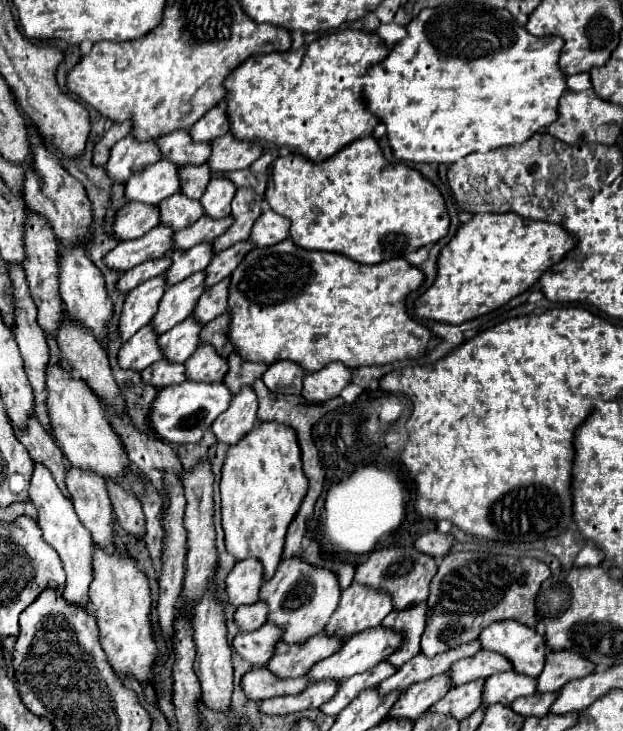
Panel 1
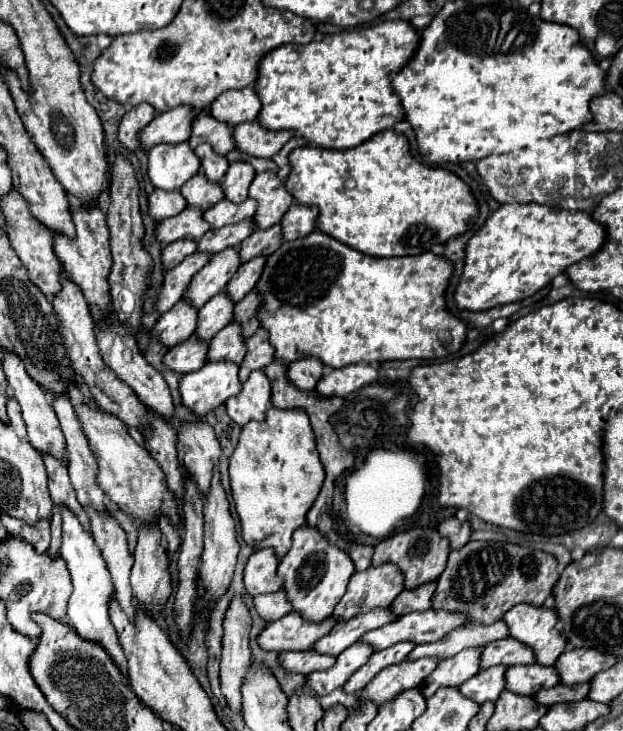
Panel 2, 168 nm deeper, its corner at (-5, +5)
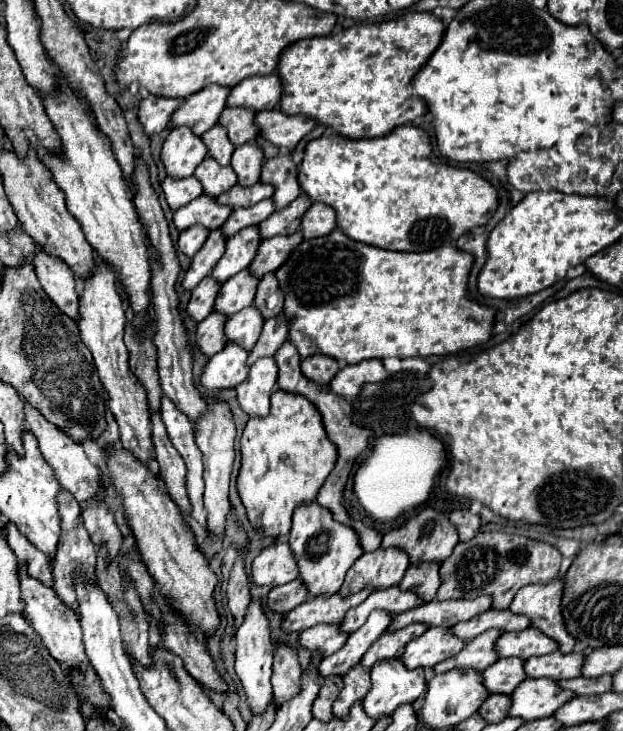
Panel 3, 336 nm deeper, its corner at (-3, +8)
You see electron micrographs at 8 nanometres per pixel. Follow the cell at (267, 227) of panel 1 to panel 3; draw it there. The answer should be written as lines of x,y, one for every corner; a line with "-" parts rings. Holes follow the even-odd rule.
313,203
311,209
305,213
301,231
305,239
313,237
323,237
335,229
335,211
329,205
323,203

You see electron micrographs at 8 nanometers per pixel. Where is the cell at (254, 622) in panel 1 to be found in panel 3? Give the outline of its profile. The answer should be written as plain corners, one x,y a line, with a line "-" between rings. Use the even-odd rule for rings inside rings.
295,579
295,581
287,583
287,585
273,587
269,591
269,595
267,595
267,605
269,605
271,611
289,613
291,609
305,603
307,599
311,599
307,587
301,583
301,579

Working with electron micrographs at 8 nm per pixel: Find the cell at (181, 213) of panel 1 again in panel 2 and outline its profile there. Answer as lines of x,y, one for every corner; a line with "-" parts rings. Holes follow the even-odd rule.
197,172
189,182
185,182
185,186
181,186
179,192
187,200
187,206
195,206
203,212
209,210
209,206
223,200
221,186
215,182
207,182
207,178
201,172

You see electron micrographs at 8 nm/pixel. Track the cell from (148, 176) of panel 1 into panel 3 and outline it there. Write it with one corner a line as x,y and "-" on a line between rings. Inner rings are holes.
175,127
163,143
161,161
171,177
193,175
197,165
205,159
207,147
191,127

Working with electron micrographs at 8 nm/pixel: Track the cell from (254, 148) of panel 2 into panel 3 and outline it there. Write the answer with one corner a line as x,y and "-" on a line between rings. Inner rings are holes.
273,109
259,111
257,125
261,129
261,137
265,137
277,147
293,151
297,143
317,125
317,121
303,115
285,115
279,109

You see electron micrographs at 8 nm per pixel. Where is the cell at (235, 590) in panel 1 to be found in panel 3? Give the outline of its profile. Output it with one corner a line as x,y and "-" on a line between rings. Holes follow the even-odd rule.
277,541
265,547
253,561
251,567
253,583
257,585
283,585
299,577
299,569
293,557
293,551
285,541

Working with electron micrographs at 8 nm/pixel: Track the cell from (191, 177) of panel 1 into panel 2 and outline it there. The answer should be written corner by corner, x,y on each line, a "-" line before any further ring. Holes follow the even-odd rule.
197,146
195,154
199,156
199,160
201,160
201,172
207,176
209,182
219,182
225,176
227,166
229,166
229,162
225,160
225,156
213,154
213,150
209,150
209,146

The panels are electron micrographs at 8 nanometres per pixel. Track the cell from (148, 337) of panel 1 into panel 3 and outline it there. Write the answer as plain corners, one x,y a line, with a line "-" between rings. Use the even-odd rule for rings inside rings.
211,275
207,279
203,279
195,289
193,289
193,295
191,295
191,301
187,305
187,311
189,315
199,323
203,321
211,311
213,311
213,303
215,303
215,297
221,289
221,283
215,281

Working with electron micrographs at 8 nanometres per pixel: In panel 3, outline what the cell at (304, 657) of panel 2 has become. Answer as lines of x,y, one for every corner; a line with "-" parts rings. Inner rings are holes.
319,623
315,627
309,627
309,631
303,631
299,637
299,643
307,647
309,651
323,651
323,655
331,655
343,647
347,641
347,633
341,631
341,623

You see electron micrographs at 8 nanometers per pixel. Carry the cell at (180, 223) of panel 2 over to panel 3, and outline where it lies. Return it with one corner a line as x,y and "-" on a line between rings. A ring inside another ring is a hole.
201,195
193,199
189,205
177,209
173,215
173,223
179,231
197,223
205,225
207,229
219,229
225,223
227,215
231,213
233,213
233,207
219,205
217,199
211,195

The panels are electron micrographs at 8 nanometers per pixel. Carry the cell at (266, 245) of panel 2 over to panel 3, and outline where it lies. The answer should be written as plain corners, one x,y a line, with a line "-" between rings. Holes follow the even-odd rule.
299,195
291,205
283,207
283,209
277,209
271,217
267,217
259,225
261,237
269,239
269,237
275,237
275,235
293,235
299,229
301,219
303,219
305,211
311,207
311,203
313,201
309,197

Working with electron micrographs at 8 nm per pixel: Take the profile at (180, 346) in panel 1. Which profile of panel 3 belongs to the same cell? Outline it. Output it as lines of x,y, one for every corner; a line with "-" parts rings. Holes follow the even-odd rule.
249,267
233,275
229,281
221,285
221,291
215,299
215,311
223,311
227,317
231,317
243,307
249,307
257,295
259,281
261,279
253,275

